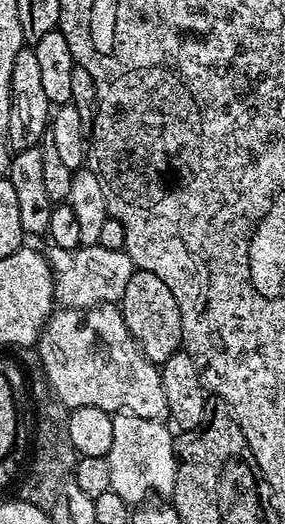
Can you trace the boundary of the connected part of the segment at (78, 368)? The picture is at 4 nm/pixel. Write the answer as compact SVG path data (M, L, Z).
M119 305L53 309L38 337L38 357L51 393L69 411L93 406L157 420L168 413L157 363L151 362L132 339Z

